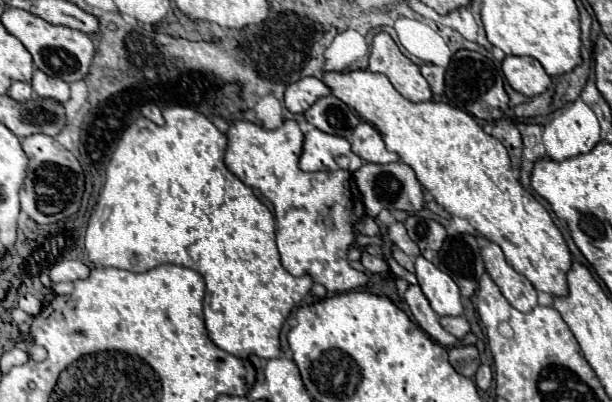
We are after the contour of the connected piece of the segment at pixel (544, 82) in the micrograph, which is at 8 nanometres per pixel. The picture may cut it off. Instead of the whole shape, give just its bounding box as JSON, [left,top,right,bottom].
[502,57,552,109]

